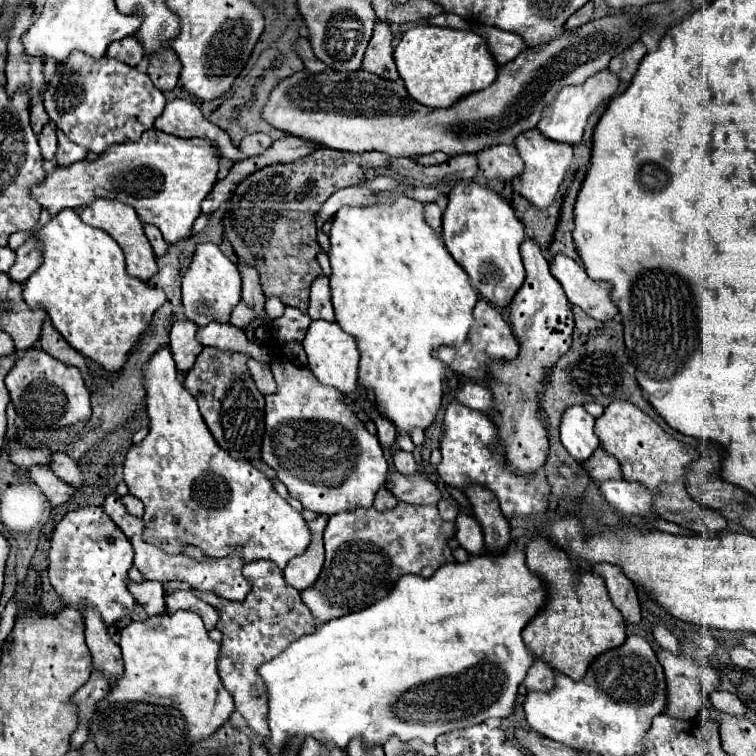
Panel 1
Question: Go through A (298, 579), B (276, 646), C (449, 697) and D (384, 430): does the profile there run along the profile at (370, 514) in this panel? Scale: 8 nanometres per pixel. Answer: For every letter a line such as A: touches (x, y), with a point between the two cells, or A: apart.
A: touches (324, 556)
B: touches (308, 608)
C: touches (388, 592)
D: apart

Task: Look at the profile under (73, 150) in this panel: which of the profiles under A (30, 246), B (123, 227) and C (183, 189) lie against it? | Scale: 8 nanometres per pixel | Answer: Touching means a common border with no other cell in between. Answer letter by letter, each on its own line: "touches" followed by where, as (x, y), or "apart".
A: apart
B: apart
C: touches (69, 165)

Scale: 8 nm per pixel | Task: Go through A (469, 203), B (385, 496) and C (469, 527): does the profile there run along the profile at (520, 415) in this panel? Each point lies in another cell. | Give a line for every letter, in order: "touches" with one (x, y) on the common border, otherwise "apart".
A: touches (524, 269)
B: apart
C: apart

